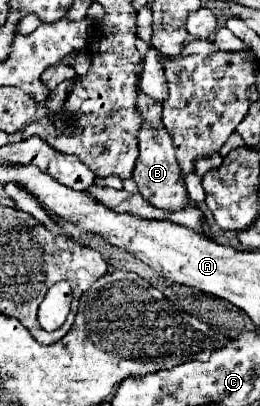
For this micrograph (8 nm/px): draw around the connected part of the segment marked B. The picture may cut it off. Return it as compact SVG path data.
M140 92L138 94L138 110L144 118L144 126L138 134L140 156L136 160L136 168L134 168L132 178L138 184L138 190L148 204L152 204L154 208L160 208L160 210L176 212L178 208L188 206L190 198L188 198L186 184L184 184L184 178L180 174L180 168L178 168L178 162L176 162L176 156L174 156L172 138L162 124L162 104L146 98L146 94Z

